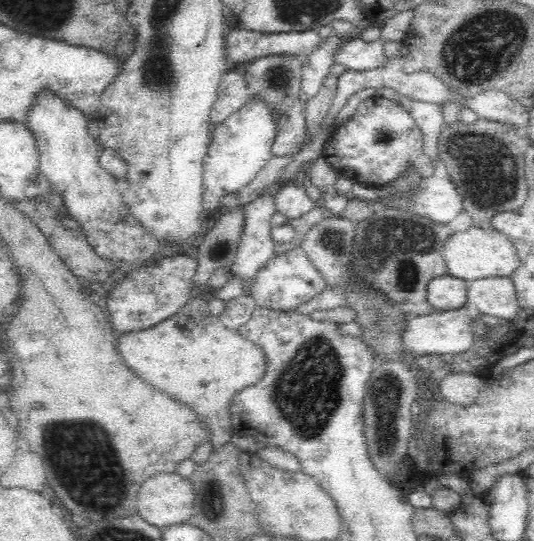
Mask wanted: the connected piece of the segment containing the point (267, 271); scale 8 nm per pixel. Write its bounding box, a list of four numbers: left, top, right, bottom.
[245,245,327,312]

